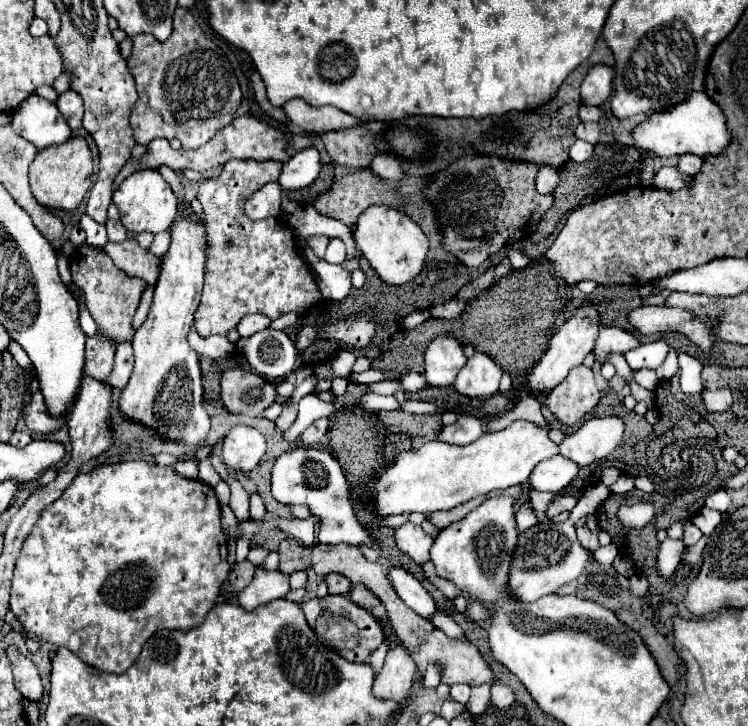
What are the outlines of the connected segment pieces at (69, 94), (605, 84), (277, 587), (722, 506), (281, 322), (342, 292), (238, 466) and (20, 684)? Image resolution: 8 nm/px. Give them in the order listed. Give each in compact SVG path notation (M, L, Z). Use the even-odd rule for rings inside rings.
M66 90L64 94L60 94L56 106L62 112L62 116L66 118L68 126L76 132L82 126L82 116L84 116L82 96L78 92L74 92L74 90Z
M604 64L590 66L582 82L582 104L600 106L612 92L612 68Z
M258 568L254 580L238 594L238 604L244 606L246 610L256 610L260 606L266 606L272 600L284 598L288 592L290 586L286 574Z
M720 488L706 498L706 506L718 512L728 512L728 508L732 506L732 494L726 488Z
M290 312L290 314L284 314L284 316L280 316L278 320L272 320L272 324L270 324L270 328L280 328L280 330L284 330L284 328L290 328L290 326L294 326L296 322L298 322L298 318L300 318L300 314L296 312Z
M300 240L300 244L302 244L302 254L306 256L306 262L310 264L310 268L314 272L314 278L318 276L318 288L322 292L322 298L332 300L332 302L342 302L352 290L350 272L342 266L328 264L326 260L318 260L318 256L314 256L314 252L310 252L310 248L304 240Z
M234 426L222 444L222 460L228 468L250 472L266 452L264 436L252 426Z
M16 646L6 648L6 656L10 660L12 672L14 672L14 686L18 692L28 700L38 700L42 696L42 680L36 664L24 656Z

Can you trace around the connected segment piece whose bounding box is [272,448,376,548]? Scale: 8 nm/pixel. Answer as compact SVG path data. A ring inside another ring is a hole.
M298 448L290 452L282 452L276 456L272 468L272 496L282 504L302 504L308 506L312 516L320 520L318 540L322 544L340 544L348 542L354 546L368 544L376 548L374 540L370 538L368 530L358 526L358 520L352 512L350 502L350 484L336 462L336 458L326 450L316 448Z

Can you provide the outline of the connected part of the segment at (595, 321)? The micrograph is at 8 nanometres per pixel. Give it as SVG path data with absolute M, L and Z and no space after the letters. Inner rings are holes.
M590 304L590 306L582 306L574 312L574 316L570 320L566 320L558 332L552 336L550 346L546 350L546 354L542 356L542 360L536 364L536 368L530 372L528 376L528 388L534 392L550 392L554 390L566 376L568 372L582 364L586 354L594 348L596 338L598 338L598 330L600 330L600 312L598 306Z

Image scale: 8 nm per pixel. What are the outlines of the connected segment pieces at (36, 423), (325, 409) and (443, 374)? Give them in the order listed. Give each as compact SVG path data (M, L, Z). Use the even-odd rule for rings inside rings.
M34 392L32 396L32 402L30 406L26 408L24 412L24 418L26 418L26 424L32 432L40 432L40 434L50 434L50 432L56 432L60 430L66 420L68 420L68 414L62 414L62 416L52 416L46 408L46 402L44 402L44 396L42 392Z
M314 392L306 394L302 400L300 400L300 412L298 412L298 418L296 422L292 424L292 428L288 428L284 432L284 438L288 442L294 442L298 438L298 434L302 434L314 420L322 418L322 416L330 416L332 412L336 410L336 406L332 404L326 404L324 400L320 400Z
M440 336L430 342L426 354L426 380L434 388L448 388L454 384L458 370L466 362L462 346L456 338Z

